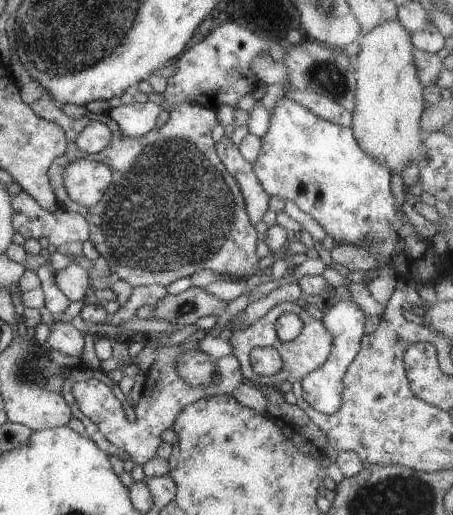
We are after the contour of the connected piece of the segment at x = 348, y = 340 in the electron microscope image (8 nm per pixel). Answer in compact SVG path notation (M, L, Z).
M354 299L339 301L325 313L323 318L324 327L332 333L334 343L328 359L320 365L319 369L310 371L301 382L303 399L307 401L315 411L320 414L333 414L342 407L344 391L344 375L356 355L360 353L360 341L364 337L365 318L362 309Z

